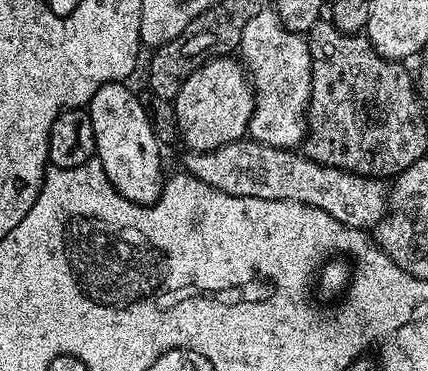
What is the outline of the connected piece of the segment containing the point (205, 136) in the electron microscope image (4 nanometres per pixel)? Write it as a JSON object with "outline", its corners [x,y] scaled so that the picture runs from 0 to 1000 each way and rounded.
{"outline":[[[540,151],[502,154],[495,164],[481,164],[425,224],[409,267],[411,318],[416,321],[418,377],[430,380],[430,402],[453,412],[500,407],[528,385],[547,385],[563,377],[577,361],[579,334],[593,299],[593,267],[589,264],[589,221],[575,194],[572,178],[558,162]]]}

